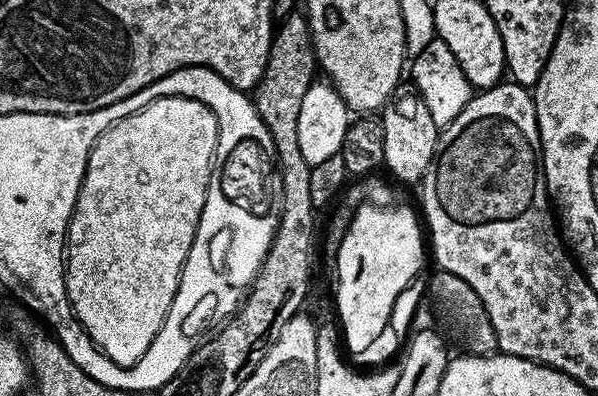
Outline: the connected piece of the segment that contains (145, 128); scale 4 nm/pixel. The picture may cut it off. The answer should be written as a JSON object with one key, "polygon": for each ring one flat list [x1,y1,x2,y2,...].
{"polygon":[[155,92,155,96,151,96,151,99,154,101,153,103,113,122,113,126,109,126,109,130,105,130,105,134,101,134,101,138,97,138,97,142,89,154,89,162,79,187,75,209,67,227,67,243,65,245,65,275,70,306,75,311,76,318,87,325,87,335,94,340,95,345,109,359,117,362,123,368,136,364,141,358,141,354,145,354,145,350,149,350,151,343,157,339,160,332,164,331,167,313,176,303,179,295,179,281,184,275,187,255,193,246,193,238,197,234,197,226,205,206,207,188,213,179,215,147,219,141,219,127,213,110,209,110,209,106,205,106,199,100,191,100,191,92]]}

